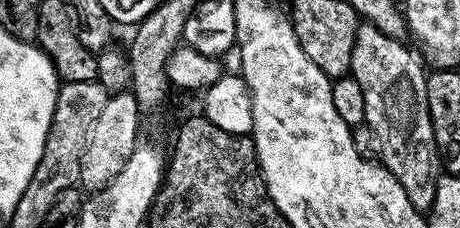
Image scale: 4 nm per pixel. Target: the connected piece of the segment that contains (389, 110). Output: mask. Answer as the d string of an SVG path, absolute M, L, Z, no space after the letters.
M361 21L354 36L350 77L362 87L362 97L366 99L365 123L382 144L379 161L402 184L406 196L410 196L410 204L418 211L428 212L442 177L440 153L430 120L426 70L421 59L417 55L416 59L404 45L401 39L386 36L374 24Z

